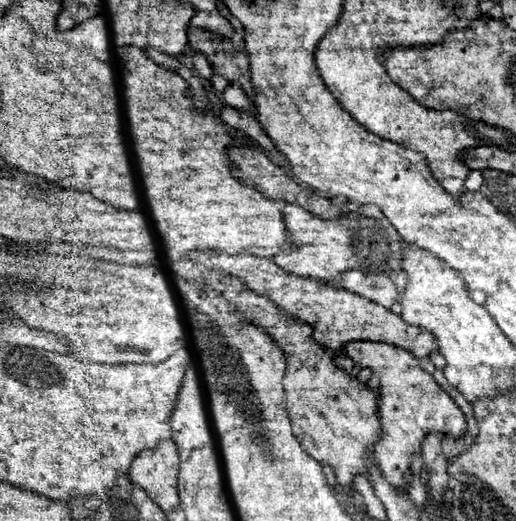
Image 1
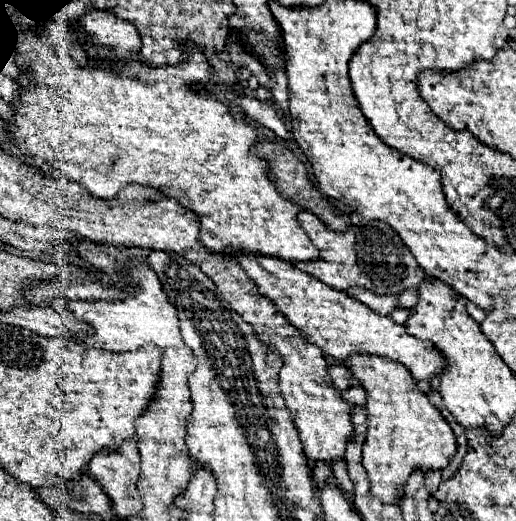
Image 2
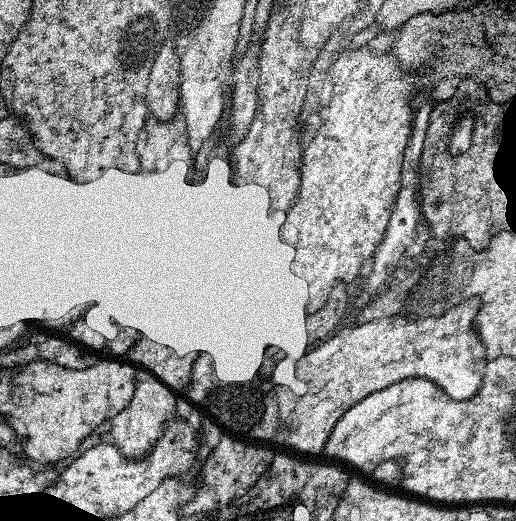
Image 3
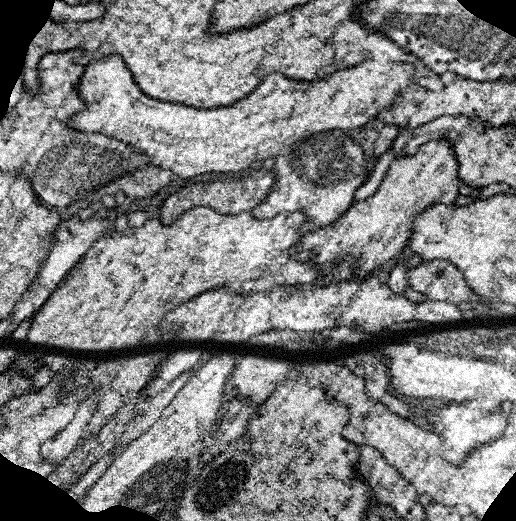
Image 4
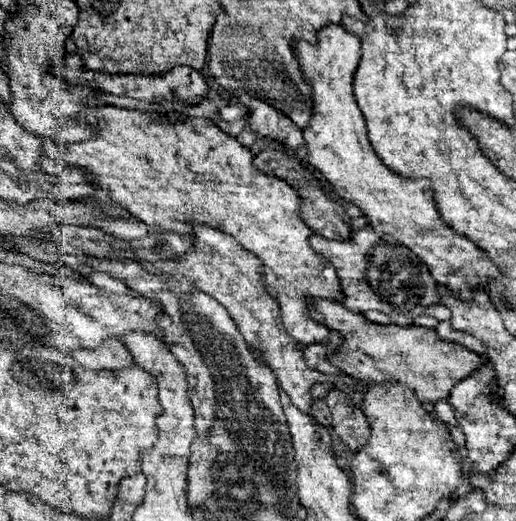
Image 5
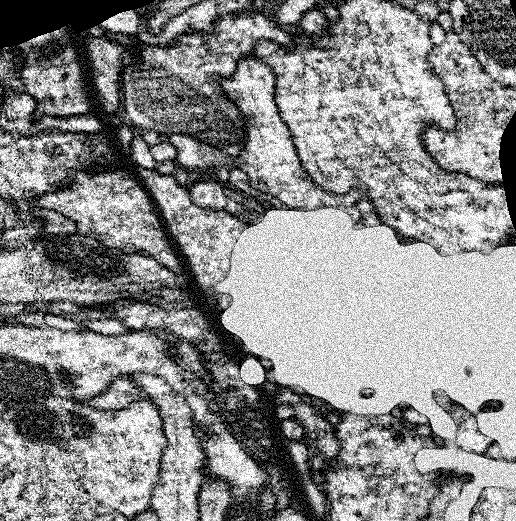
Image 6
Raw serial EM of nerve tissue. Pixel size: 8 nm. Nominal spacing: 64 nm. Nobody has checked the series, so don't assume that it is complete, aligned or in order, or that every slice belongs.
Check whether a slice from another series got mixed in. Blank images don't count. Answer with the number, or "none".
none

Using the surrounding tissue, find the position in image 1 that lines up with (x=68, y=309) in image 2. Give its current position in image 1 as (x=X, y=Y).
(x=85, y=326)

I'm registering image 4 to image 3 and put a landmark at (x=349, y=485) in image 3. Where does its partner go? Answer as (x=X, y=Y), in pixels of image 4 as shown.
(x=280, y=12)

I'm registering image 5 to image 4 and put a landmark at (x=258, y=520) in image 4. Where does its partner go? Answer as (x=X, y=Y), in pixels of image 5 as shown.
(x=23, y=420)

